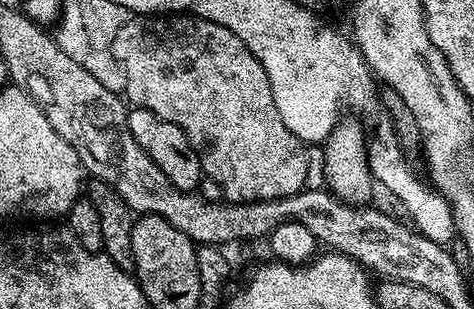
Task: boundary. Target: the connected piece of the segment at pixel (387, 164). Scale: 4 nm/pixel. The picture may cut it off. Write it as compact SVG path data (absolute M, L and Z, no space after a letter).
M382 118L382 121L375 126L374 132L372 128L372 135L368 140L368 151L370 154L370 173L381 187L383 184L406 207L407 214L411 216L409 219L412 221L413 227L432 242L449 245L450 239L455 239L456 236L453 203L433 183L427 182L425 179L422 181L418 177L418 172L409 164L411 161L405 150L401 148L389 119Z

